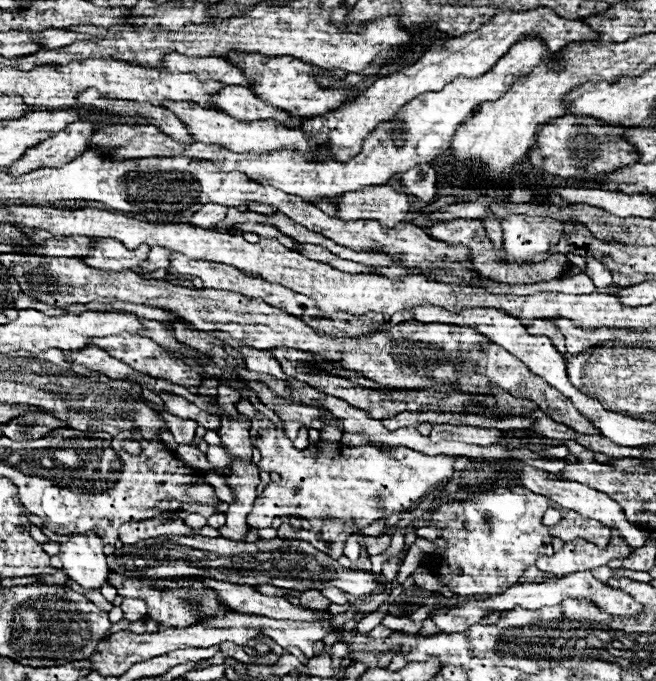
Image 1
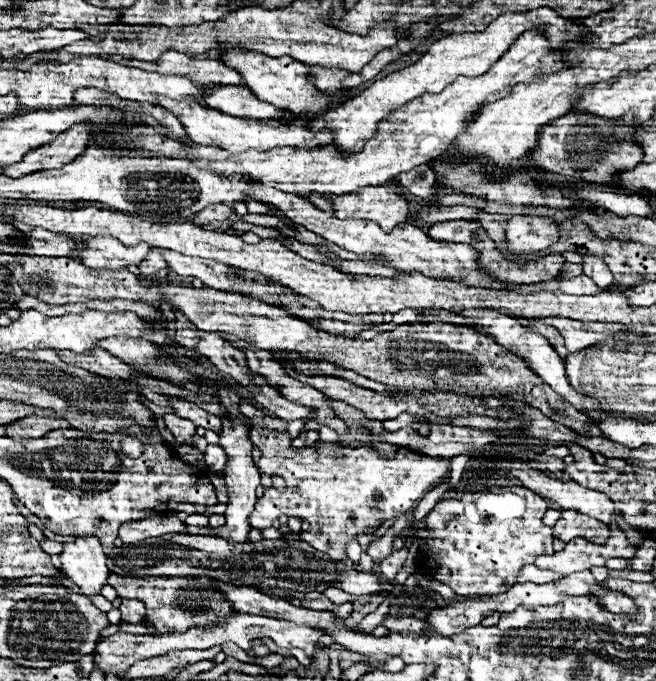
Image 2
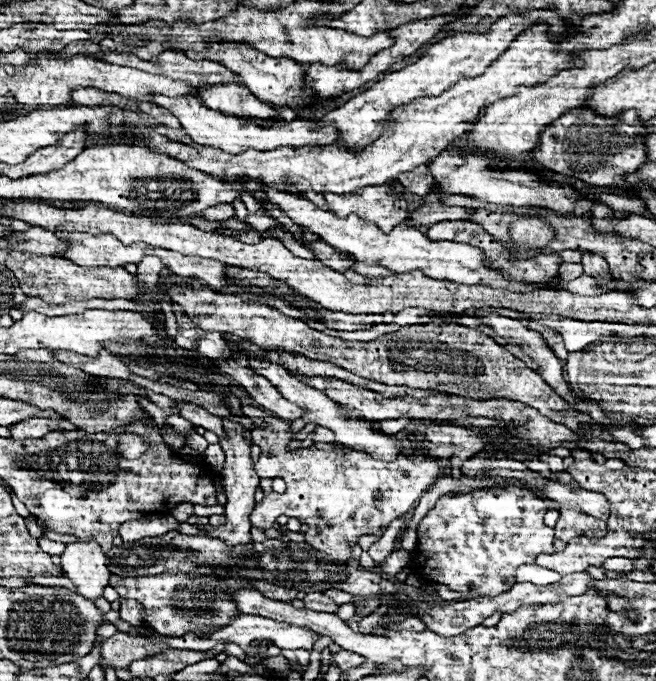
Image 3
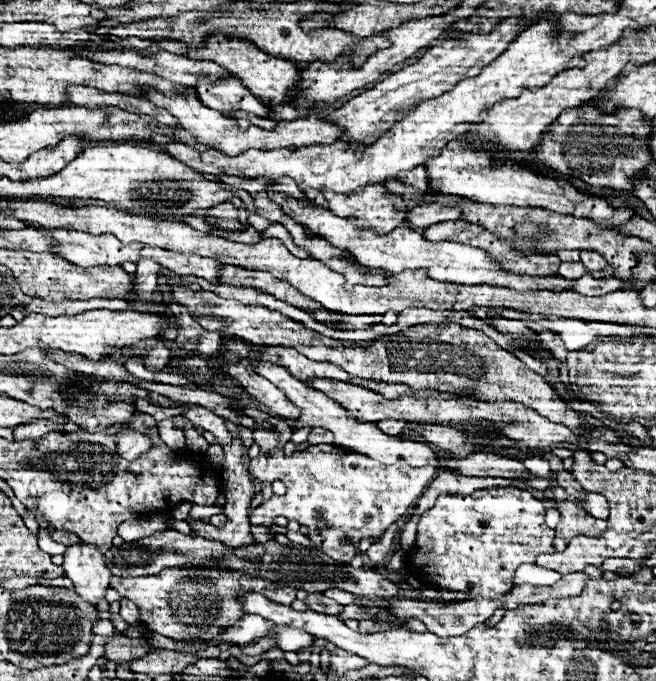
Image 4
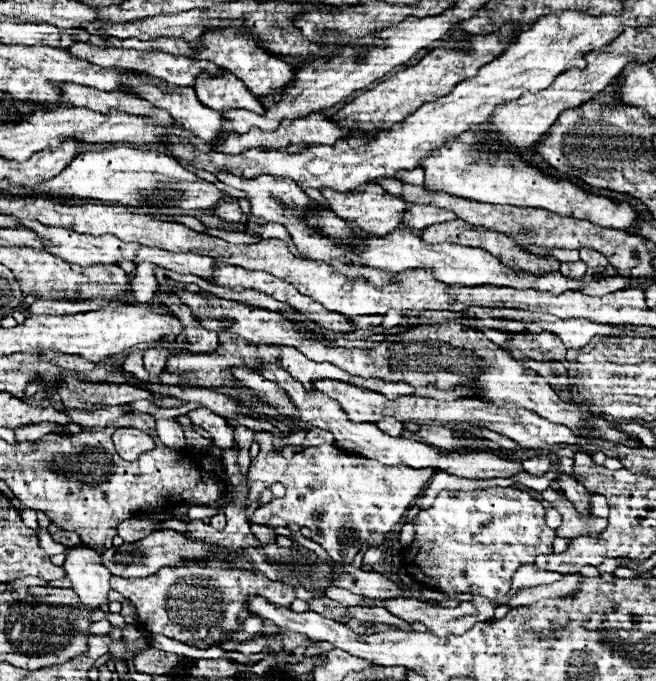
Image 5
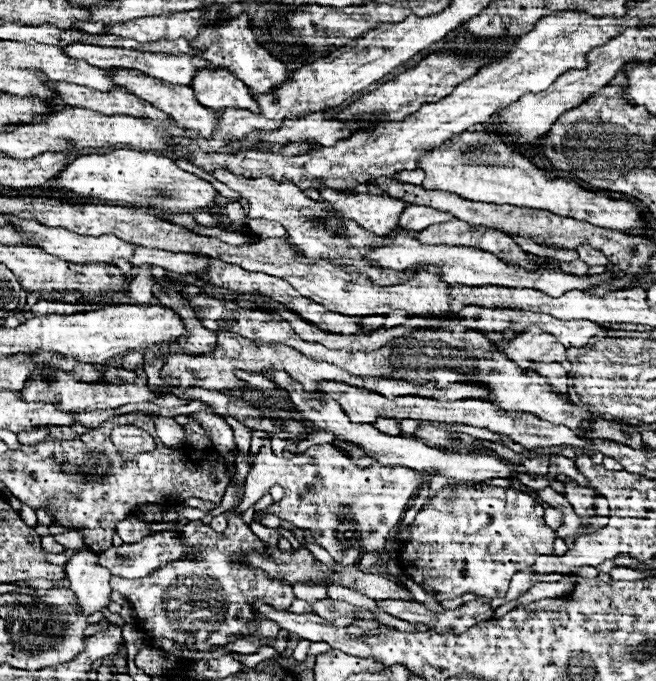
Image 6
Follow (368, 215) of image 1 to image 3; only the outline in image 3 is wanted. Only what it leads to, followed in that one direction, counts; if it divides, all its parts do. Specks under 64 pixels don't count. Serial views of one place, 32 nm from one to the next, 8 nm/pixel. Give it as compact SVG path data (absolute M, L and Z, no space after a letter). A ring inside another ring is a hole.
M386 184L366 186L352 196L332 196L332 192L324 192L324 196L336 216L346 218L356 214L360 220L378 226L382 232L390 232L408 218L406 200L398 192L388 190Z

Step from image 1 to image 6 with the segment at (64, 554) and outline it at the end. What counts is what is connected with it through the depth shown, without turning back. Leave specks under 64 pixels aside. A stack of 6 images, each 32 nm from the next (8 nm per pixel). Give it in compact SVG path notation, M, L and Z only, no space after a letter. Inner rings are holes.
M76 552L72 560L64 566L64 570L84 616L92 616L108 608L112 592L108 580L112 574L108 572L108 568L98 564L94 552Z

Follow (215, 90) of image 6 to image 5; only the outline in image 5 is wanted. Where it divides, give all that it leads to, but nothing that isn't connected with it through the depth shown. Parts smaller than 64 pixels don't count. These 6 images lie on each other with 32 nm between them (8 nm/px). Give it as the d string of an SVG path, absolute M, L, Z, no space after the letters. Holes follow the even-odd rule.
M202 72L196 76L194 84L198 100L218 112L226 112L228 108L244 108L256 114L262 114L264 108L260 108L260 102L256 96L248 92L248 88L230 72L220 72L216 76Z

